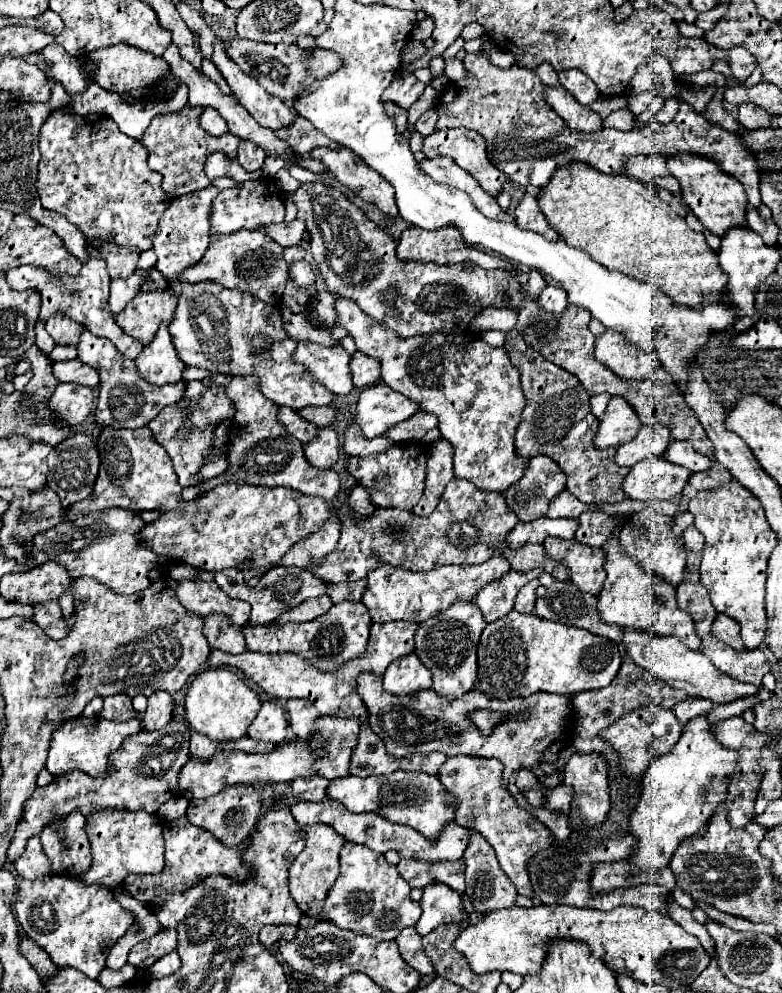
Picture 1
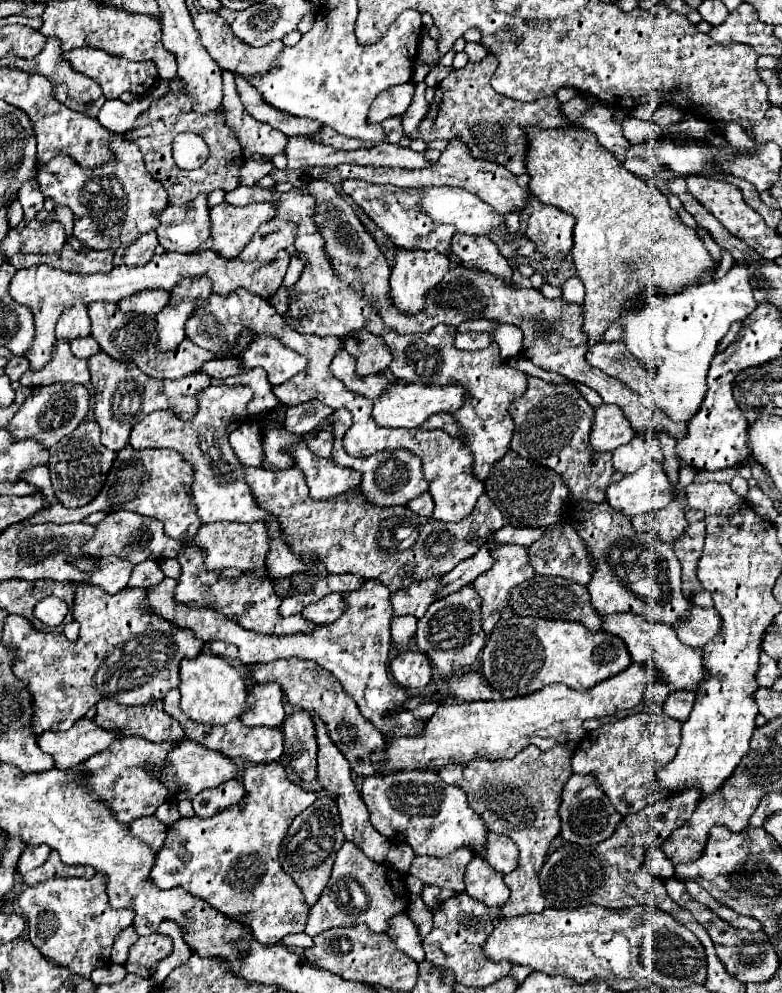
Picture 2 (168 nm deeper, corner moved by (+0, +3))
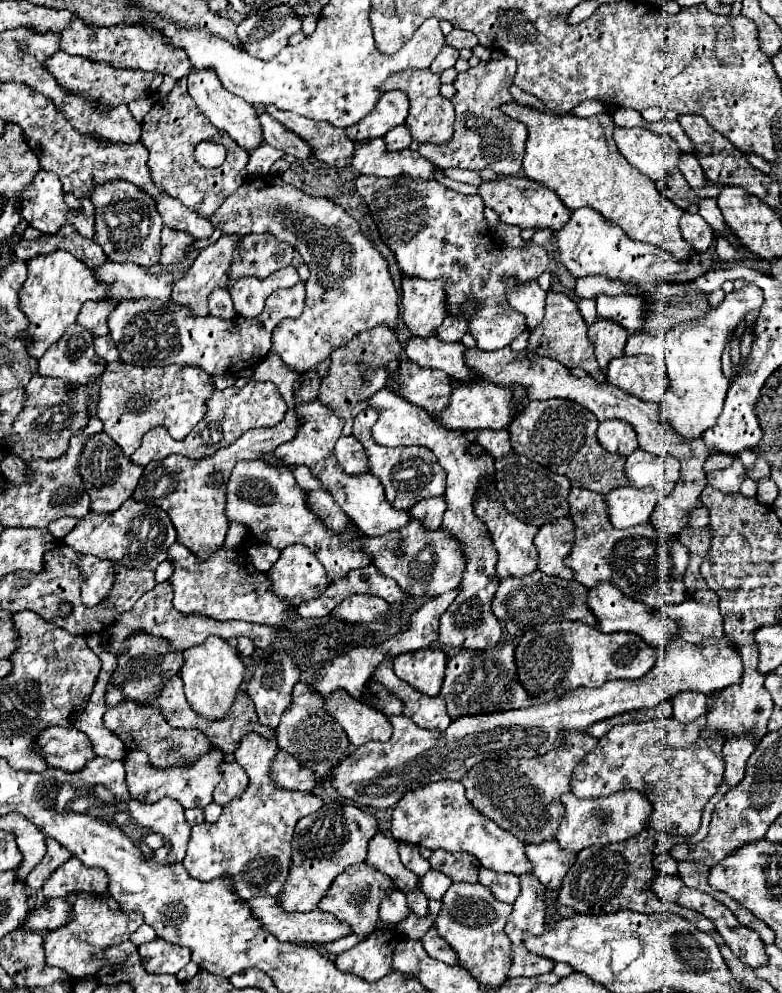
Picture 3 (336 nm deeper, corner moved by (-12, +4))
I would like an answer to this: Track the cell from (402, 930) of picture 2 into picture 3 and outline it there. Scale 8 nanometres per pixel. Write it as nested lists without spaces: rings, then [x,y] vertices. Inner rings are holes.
[[[402,891],[390,893],[386,897],[386,901],[382,901],[380,905],[380,921],[384,925],[398,925],[400,921],[404,921],[412,911],[406,905],[406,895]]]

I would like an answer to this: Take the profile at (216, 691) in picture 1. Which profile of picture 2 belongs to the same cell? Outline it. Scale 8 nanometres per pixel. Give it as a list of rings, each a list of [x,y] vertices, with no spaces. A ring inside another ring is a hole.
[[[198,654],[196,658],[180,662],[180,708],[192,720],[202,724],[224,724],[238,718],[246,708],[246,682],[238,668],[224,662],[216,654]]]

